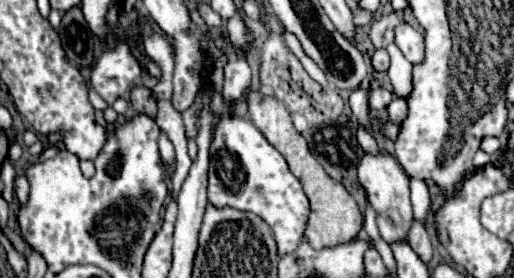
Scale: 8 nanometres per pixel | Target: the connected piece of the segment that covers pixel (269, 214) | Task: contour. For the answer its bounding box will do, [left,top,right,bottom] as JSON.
[209,112,309,256]

